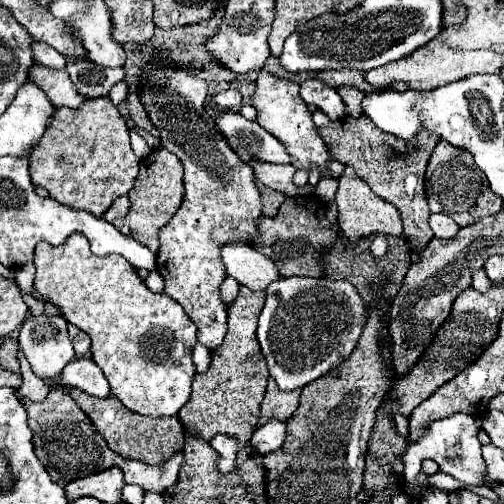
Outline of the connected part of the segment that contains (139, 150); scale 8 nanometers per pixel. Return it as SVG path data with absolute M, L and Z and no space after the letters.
M126 124L126 126L128 126L128 132L130 132L130 142L132 142L132 150L134 150L134 154L136 154L138 158L146 158L146 156L152 152L152 148L150 148L148 142L138 134L136 128L132 128L130 124Z

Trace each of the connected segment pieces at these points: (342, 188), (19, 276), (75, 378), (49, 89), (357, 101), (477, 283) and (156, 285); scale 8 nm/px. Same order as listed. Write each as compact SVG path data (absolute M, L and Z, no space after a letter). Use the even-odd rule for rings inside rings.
M346 168L344 174L338 178L338 192L336 192L336 204L338 204L338 224L342 228L342 234L348 240L358 240L360 236L372 236L376 232L380 234L392 234L392 236L400 236L402 234L402 220L396 212L396 208L384 200L380 200L380 196L376 196L370 186L360 180L354 172L354 168Z
M33 262L16 269L15 281L21 290L27 294L32 293L34 287L35 267Z
M74 360L68 362L66 368L56 376L56 380L48 380L48 386L60 384L60 386L70 386L70 388L80 388L88 392L90 396L110 396L110 384L100 372L100 368L92 360Z
M32 64L28 70L28 80L46 92L54 108L60 108L60 106L78 108L84 100L84 96L80 96L74 84L68 80L66 70L52 70L46 66Z
M340 86L340 88L336 88L336 92L344 100L348 116L352 116L352 118L362 116L362 98L364 98L362 90L358 90L354 86Z
M476 270L472 274L472 288L476 288L478 292L486 292L490 286L492 286L492 282L488 280L488 276L486 276L484 270Z
M152 270L144 282L152 292L162 292L164 290L164 278L156 270Z

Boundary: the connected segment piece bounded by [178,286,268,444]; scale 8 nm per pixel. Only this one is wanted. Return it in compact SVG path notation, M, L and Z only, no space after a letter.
M240 286L238 298L228 306L228 332L224 342L212 350L212 362L206 372L196 374L192 384L192 396L180 410L178 420L184 428L192 428L202 440L212 440L216 434L232 434L238 440L250 442L252 430L258 422L260 400L268 382L268 368L256 340L258 316L266 300L264 290L250 290Z

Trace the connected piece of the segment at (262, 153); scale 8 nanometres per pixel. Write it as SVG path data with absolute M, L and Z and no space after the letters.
M226 112L222 118L216 118L216 124L220 128L220 132L228 138L230 148L244 160L262 160L262 162L274 162L274 164L290 164L290 156L284 148L284 144L272 136L270 132L266 132L258 122L250 122L244 116L236 114L236 112Z

